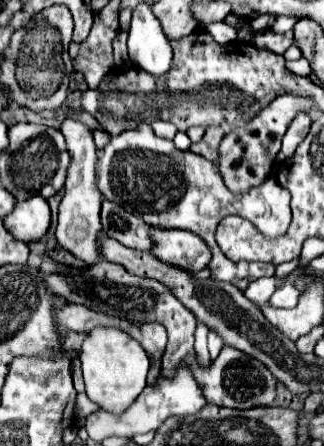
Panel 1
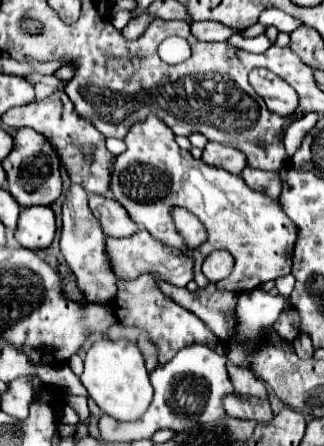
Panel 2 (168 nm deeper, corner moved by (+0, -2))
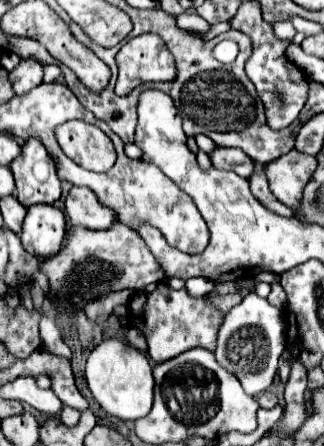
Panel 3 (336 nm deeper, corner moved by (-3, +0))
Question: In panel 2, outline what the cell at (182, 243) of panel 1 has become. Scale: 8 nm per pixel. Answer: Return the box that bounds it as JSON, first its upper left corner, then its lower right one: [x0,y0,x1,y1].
[107,230,193,286]

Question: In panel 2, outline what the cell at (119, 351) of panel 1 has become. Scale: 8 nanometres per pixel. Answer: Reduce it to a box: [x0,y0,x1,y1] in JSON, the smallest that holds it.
[81,340,153,420]

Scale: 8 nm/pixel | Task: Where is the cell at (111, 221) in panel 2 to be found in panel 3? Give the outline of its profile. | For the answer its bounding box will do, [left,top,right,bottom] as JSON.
[64,186,116,230]

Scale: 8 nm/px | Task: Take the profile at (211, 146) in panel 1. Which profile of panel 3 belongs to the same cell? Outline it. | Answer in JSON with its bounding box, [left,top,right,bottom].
[210,148,254,178]

